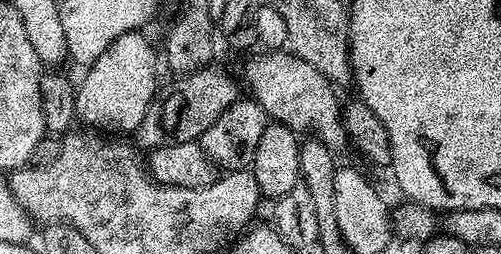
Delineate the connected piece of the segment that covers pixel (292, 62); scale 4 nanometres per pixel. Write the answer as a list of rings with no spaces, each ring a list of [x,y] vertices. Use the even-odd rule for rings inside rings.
[[[262,50],[259,52],[259,56],[247,58],[246,65],[242,68],[240,80],[244,85],[245,91],[247,88],[250,91],[247,93],[266,111],[267,117],[273,123],[288,126],[293,132],[313,134],[320,143],[328,146],[328,150],[332,153],[341,154],[345,148],[348,148],[346,127],[342,121],[343,105],[341,103],[338,104],[338,96],[334,93],[337,92],[335,85],[331,84],[328,78],[324,78],[324,74],[320,74],[320,70],[316,70],[316,66],[311,66],[309,62],[304,62],[304,58],[295,56],[289,50]]]

